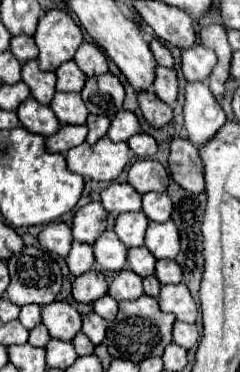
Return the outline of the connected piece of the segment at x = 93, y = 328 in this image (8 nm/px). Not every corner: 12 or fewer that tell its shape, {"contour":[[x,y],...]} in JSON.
{"contour":[[97,313],[83,317],[83,333],[93,345],[105,339],[107,323]]}

